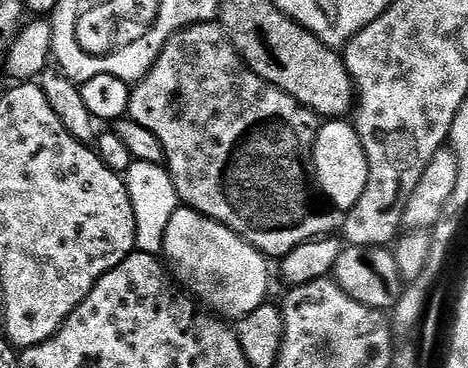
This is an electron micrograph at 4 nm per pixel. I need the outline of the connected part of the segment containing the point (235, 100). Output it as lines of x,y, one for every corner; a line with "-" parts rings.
218,22
192,23
191,26
182,27
180,31
174,31
172,35
168,35
163,46
159,48
158,55
155,56
155,63
148,68
146,75
131,87
129,118
137,121
137,125
145,125
145,129
149,129
149,133
153,133
153,137
157,137
157,141
161,141
165,166
171,175
180,200
192,211
200,211
208,219
224,223
235,234
243,236
246,243
256,247
258,251
262,251
264,256
282,257
288,255
293,249
297,249
297,245
310,239
338,232
342,228
345,218
344,212
336,211
323,198
323,192
315,188
313,156
315,138
321,126
320,116
316,115
314,111
310,111
309,108
303,107
293,97
289,97
289,93
277,89
272,83
262,79
260,75
253,73
253,69
249,69
249,65
237,53
235,46
227,40
227,35

